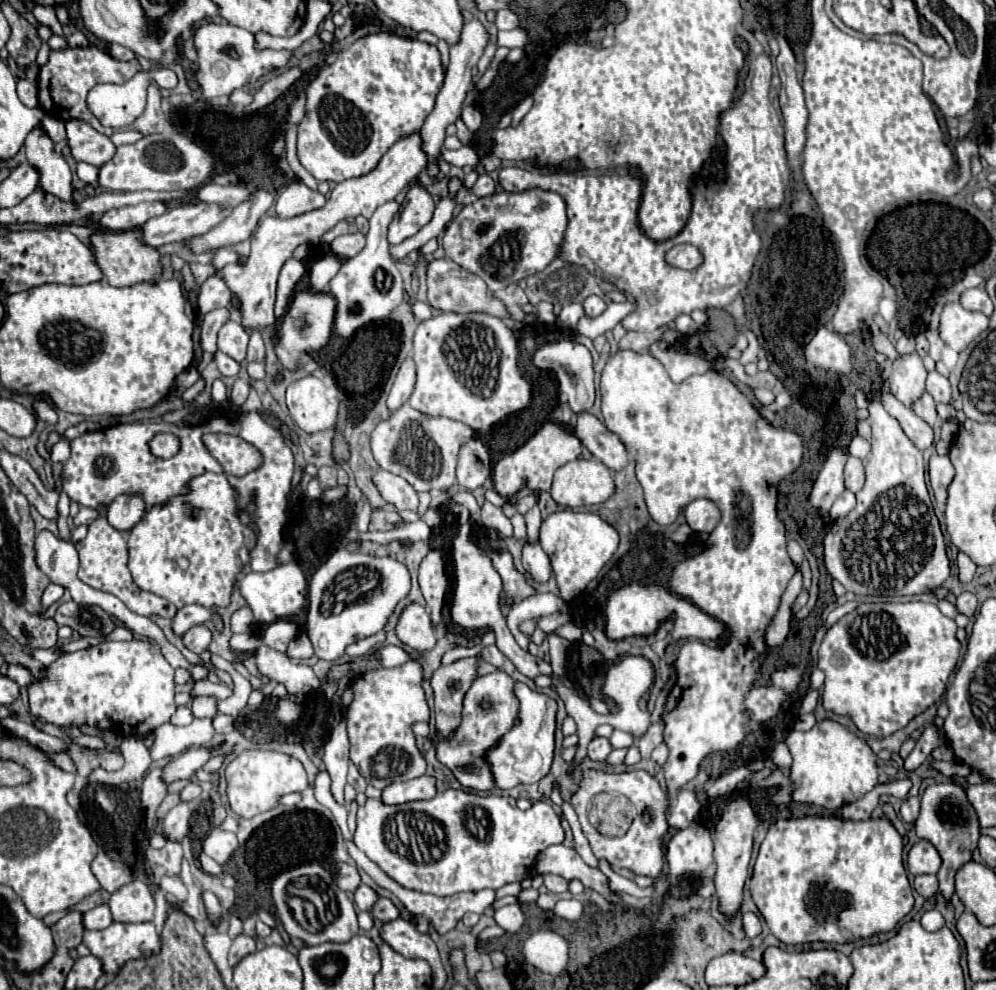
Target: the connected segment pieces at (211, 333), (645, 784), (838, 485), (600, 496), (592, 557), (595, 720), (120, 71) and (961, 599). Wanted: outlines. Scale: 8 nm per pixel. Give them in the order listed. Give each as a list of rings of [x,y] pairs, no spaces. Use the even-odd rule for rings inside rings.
[[[228,308],[212,310],[202,318],[202,350],[204,352],[216,352],[216,334],[228,322],[228,318],[230,318]]]
[[[584,770],[578,790],[570,798],[570,804],[574,806],[582,832],[588,838],[592,852],[598,860],[608,860],[610,866],[622,866],[622,868],[632,870],[634,874],[644,874],[644,876],[652,876],[652,878],[662,874],[662,868],[664,868],[662,836],[668,832],[666,812],[670,808],[670,796],[668,796],[668,790],[662,788],[654,776],[650,776],[646,770],[628,770],[628,772]],[[598,792],[618,792],[618,794],[624,794],[632,802],[634,822],[632,822],[632,828],[622,838],[596,834],[596,828],[588,822],[590,802]]]
[[[834,448],[820,470],[820,474],[814,480],[812,492],[810,492],[810,504],[814,508],[828,512],[834,504],[834,500],[846,490],[844,486],[844,466],[848,460],[848,452],[844,448]]]
[[[572,460],[558,468],[552,484],[552,498],[568,508],[602,504],[614,496],[616,484],[600,460]]]
[[[562,510],[550,514],[540,528],[540,546],[550,556],[560,594],[566,602],[578,598],[618,548],[618,530],[592,512]]]
[[[554,678],[552,688],[556,688],[556,692],[562,696],[562,700],[566,702],[568,714],[570,714],[570,716],[574,718],[574,722],[578,724],[580,742],[578,742],[578,752],[576,752],[576,756],[574,756],[574,764],[580,764],[582,758],[586,756],[586,750],[584,750],[584,748],[586,748],[588,742],[592,740],[592,734],[594,734],[596,726],[600,726],[600,724],[612,724],[614,718],[612,718],[612,714],[610,714],[610,716],[600,716],[600,714],[596,714],[588,704],[582,702],[580,696],[576,696],[574,690],[568,690],[568,688],[564,688],[564,686],[556,686],[556,682],[558,682],[558,678]]]
[[[86,46],[86,48],[64,48],[64,50],[52,50],[50,58],[44,66],[40,66],[38,72],[38,102],[44,108],[48,116],[60,118],[60,120],[84,120],[98,132],[110,136],[110,128],[102,128],[102,124],[90,114],[86,106],[86,94],[94,84],[100,82],[114,82],[122,84],[128,78],[132,78],[136,72],[142,72],[142,66],[138,60],[122,62],[112,58],[108,52],[98,50],[96,46]]]
[[[962,592],[962,594],[958,596],[958,600],[956,600],[958,612],[962,612],[962,614],[966,614],[966,616],[972,616],[972,614],[976,612],[976,606],[978,606],[976,596],[970,594],[970,592]]]

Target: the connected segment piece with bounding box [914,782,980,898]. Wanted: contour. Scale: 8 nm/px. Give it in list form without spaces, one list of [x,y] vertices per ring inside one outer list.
[[[940,782],[932,784],[924,790],[920,798],[920,816],[914,824],[918,838],[928,840],[942,856],[942,868],[938,872],[940,892],[950,898],[954,894],[954,876],[956,872],[972,860],[972,852],[978,846],[980,838],[980,822],[974,812],[974,806],[970,804],[966,790],[956,782]]]

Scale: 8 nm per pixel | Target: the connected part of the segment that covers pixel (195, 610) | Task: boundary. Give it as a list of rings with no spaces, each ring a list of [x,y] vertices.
[[[190,604],[190,606],[184,606],[184,608],[180,608],[180,610],[176,612],[176,616],[172,618],[172,630],[174,630],[174,634],[184,636],[186,630],[190,630],[190,628],[196,626],[196,624],[208,622],[208,620],[212,620],[214,626],[216,626],[218,630],[222,630],[222,622],[220,622],[218,616],[212,614],[212,610],[202,608],[202,606],[198,606],[198,604]]]

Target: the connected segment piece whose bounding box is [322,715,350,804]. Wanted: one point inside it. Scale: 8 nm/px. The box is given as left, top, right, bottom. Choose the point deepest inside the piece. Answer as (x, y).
(336, 752)

